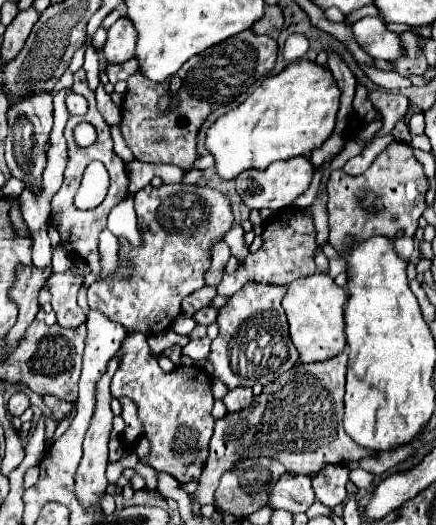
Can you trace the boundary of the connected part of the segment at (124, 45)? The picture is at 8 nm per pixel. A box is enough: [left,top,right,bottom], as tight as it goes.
[103,17,137,63]

